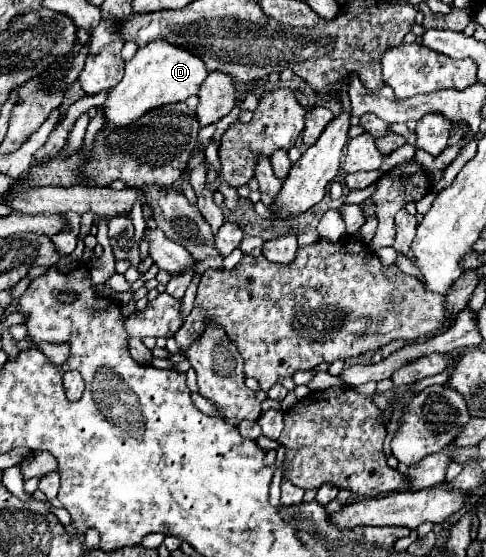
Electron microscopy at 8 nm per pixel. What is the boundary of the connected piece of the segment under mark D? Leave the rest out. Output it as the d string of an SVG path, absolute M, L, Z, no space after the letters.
M152 40L150 44L138 48L136 56L126 64L124 78L108 92L108 100L102 106L106 114L106 128L114 130L128 126L132 120L140 118L152 108L160 108L172 102L184 102L186 98L198 94L198 88L202 86L202 80L206 76L206 66L198 56L166 40Z

